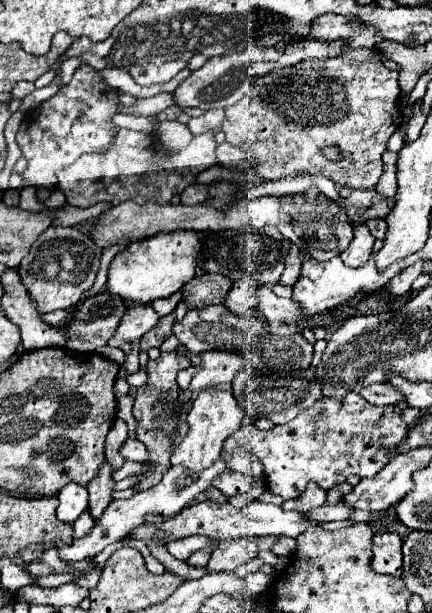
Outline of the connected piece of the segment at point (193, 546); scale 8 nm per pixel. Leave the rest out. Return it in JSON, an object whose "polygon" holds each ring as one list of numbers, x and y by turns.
{"polygon":[[183,537,183,539,171,541,171,543,167,545,167,549,169,549,169,553,175,555,177,559,187,561,193,553,197,553,197,551,201,551,201,549,205,549,205,547,211,547,211,549,213,549,215,545,217,545,217,541,213,541,213,539,209,539,209,537]]}

